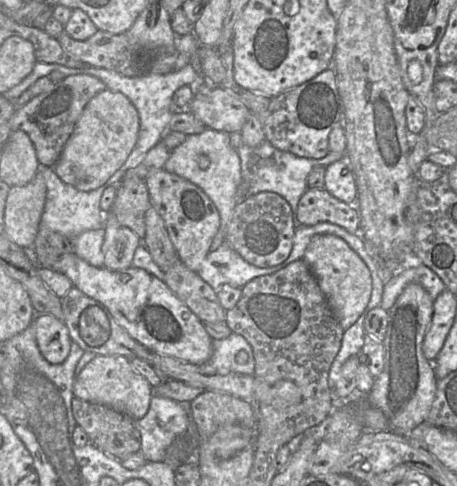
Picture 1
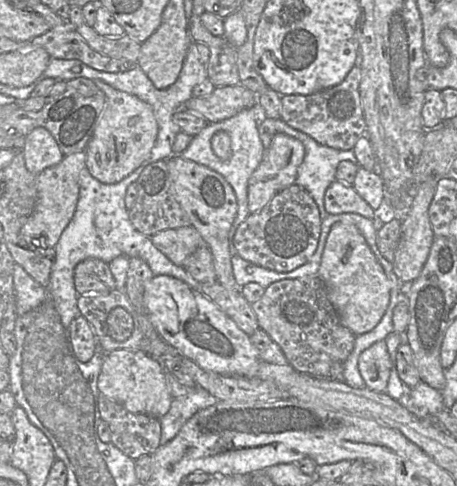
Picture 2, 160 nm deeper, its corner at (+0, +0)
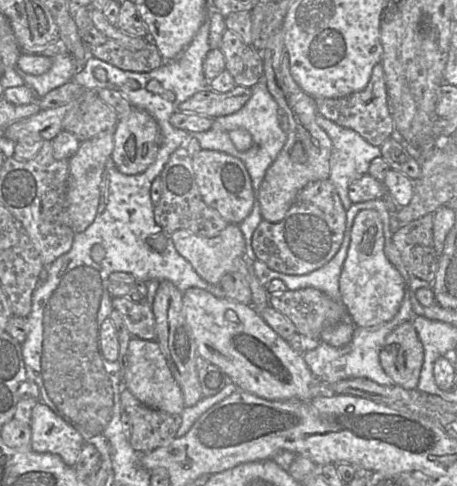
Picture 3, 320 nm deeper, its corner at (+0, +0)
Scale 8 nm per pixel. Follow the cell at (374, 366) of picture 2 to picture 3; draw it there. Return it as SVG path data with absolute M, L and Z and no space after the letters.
M411 321L396 327L379 353L382 368L395 385L416 390L424 364L424 347Z

